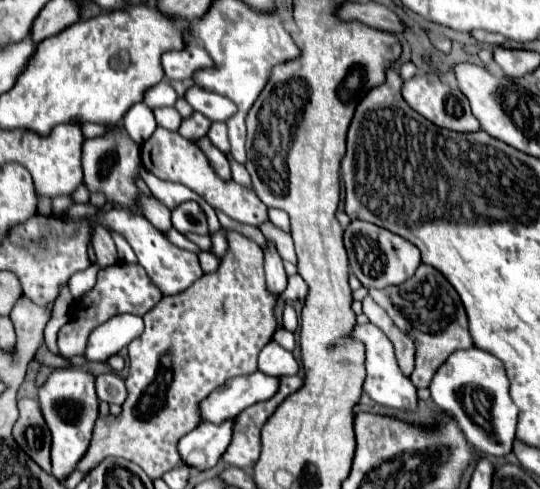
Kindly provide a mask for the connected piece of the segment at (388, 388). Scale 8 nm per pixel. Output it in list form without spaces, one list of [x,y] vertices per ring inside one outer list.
[[[367,322],[363,326],[355,326],[351,336],[357,342],[365,344],[367,356],[365,356],[365,368],[367,368],[367,378],[363,384],[363,392],[367,392],[371,396],[371,400],[391,406],[391,408],[401,408],[401,410],[415,410],[417,406],[417,390],[411,384],[411,380],[407,376],[401,374],[399,366],[397,366],[397,358],[395,358],[395,348],[391,344],[391,340],[383,334],[383,330],[379,330],[375,324]]]

